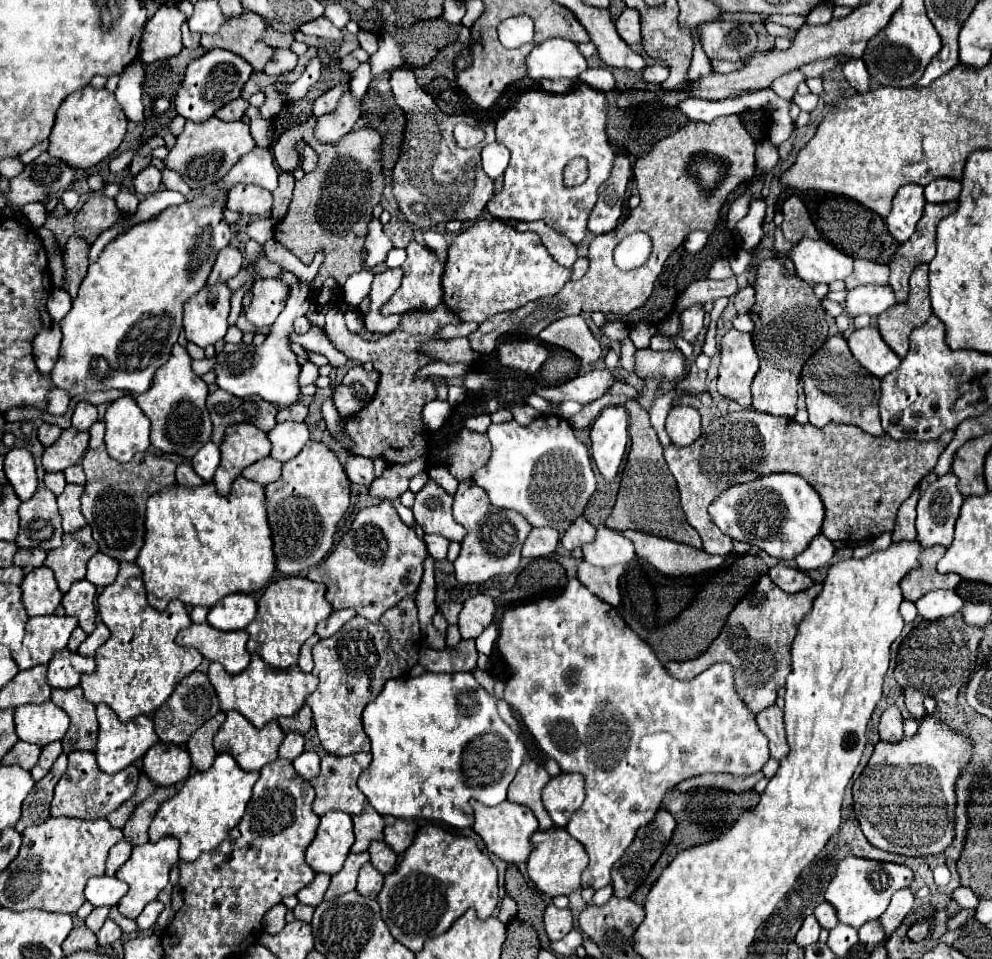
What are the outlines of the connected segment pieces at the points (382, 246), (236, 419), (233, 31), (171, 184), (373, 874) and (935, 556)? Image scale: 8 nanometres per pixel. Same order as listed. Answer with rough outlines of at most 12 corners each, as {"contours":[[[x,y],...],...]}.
{"contours":[[[382,206],[374,208],[376,218],[368,224],[364,242],[366,268],[384,262],[392,248],[384,226],[378,220]],[[224,390],[208,396],[214,432],[222,444],[232,424],[276,426],[276,406],[260,396],[236,398]],[[260,14],[226,20],[206,50],[230,50],[262,72],[274,56]],[[174,170],[162,172],[162,184],[184,196],[190,186]],[[370,862],[360,868],[356,892],[376,898],[384,876]],[[940,545],[922,552],[920,566],[910,570],[900,588],[904,598],[946,588],[954,590],[962,578],[940,574],[936,562],[945,554]]]}

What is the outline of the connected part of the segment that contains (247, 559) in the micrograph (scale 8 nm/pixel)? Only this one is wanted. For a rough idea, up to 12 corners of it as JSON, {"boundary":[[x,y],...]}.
{"boundary":[[264,486],[150,496],[148,604],[212,608],[276,572]]}

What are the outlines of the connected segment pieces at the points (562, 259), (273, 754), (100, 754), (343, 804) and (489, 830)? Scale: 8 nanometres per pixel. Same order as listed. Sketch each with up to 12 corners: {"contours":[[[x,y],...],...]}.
{"contours":[[[518,222],[518,230],[538,232],[560,266],[572,268],[576,244],[546,222]],[[228,712],[214,736],[216,752],[242,770],[278,758],[284,732],[276,720],[254,728]],[[96,706],[94,754],[108,774],[134,764],[158,742],[154,722],[120,722]],[[372,756],[322,758],[312,810],[362,812],[366,796],[358,776]],[[522,804],[482,806],[472,830],[508,864],[528,860],[538,820]]]}

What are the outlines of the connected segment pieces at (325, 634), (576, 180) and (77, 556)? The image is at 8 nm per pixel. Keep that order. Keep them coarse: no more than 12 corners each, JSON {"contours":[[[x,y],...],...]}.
{"contours":[[[336,610],[318,624],[320,638],[334,636],[354,610]],[[572,160],[564,178],[570,184],[586,180],[586,160]],[[90,528],[64,534],[44,566],[60,592],[84,580],[96,552]]]}

